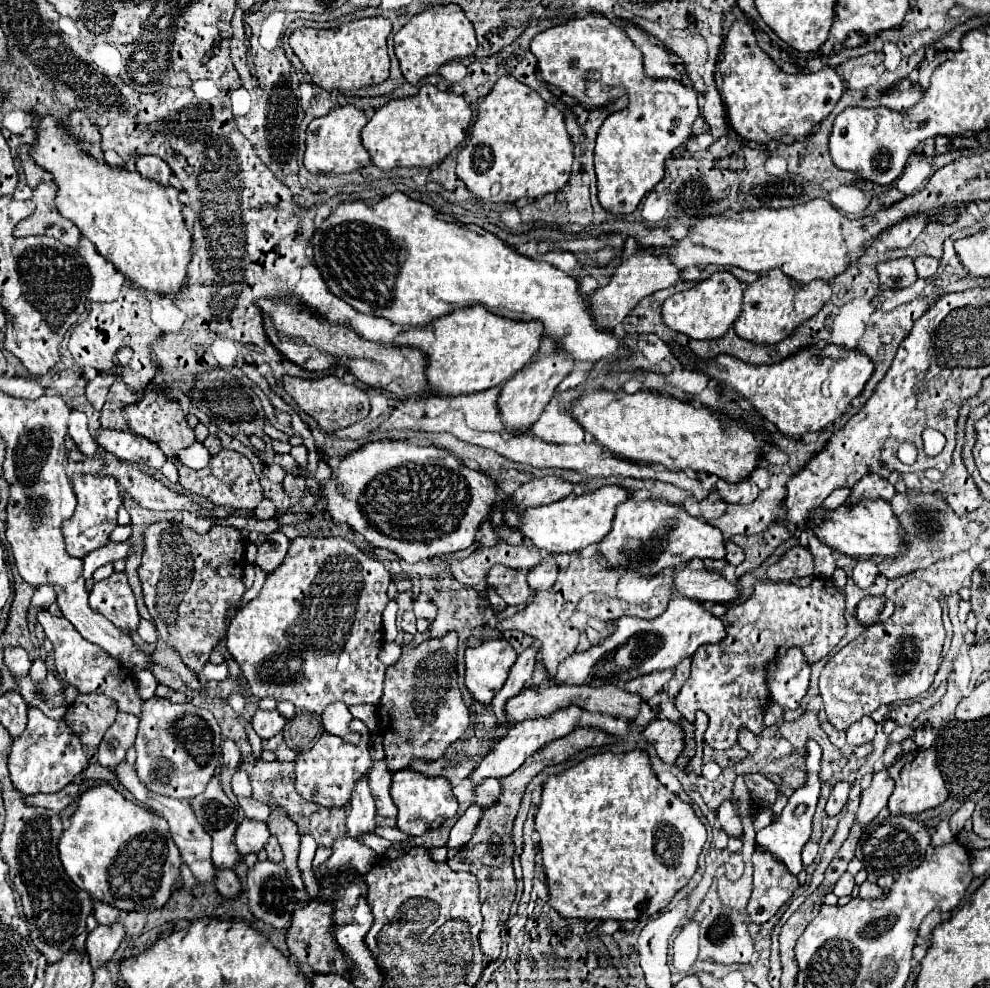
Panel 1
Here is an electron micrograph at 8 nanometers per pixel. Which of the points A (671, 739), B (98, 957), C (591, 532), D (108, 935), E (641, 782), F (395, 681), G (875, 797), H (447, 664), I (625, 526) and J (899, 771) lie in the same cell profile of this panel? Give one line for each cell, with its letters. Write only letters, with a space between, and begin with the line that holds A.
A
B D
C
E
F H
G
I
J

